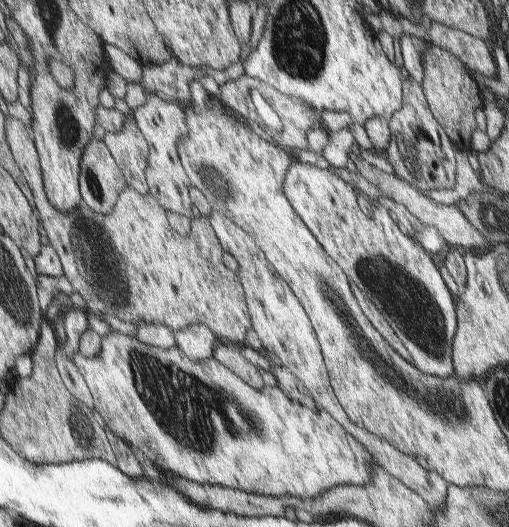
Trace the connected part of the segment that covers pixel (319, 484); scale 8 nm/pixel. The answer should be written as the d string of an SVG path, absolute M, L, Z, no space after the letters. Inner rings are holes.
M115 331L104 338L103 354L99 358L87 358L81 352L75 354L73 361L87 378L96 410L109 429L146 454L161 472L181 476L187 486L198 482L263 496L307 500L323 497L340 486L369 486L369 482L373 482L377 460L332 415L293 399L279 384L256 389L214 357L195 362L181 348L153 346ZM197 426L209 430L209 434L197 434Z

